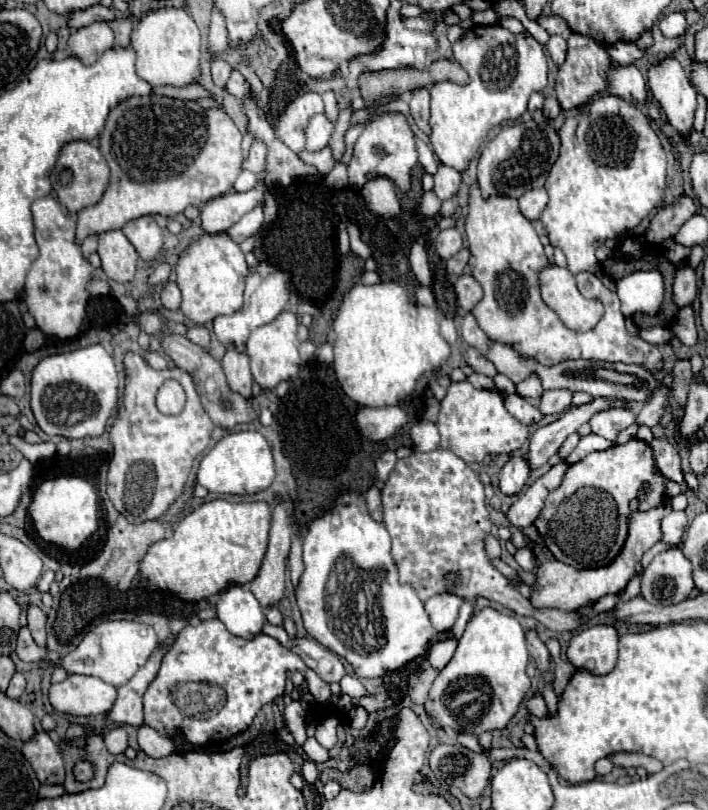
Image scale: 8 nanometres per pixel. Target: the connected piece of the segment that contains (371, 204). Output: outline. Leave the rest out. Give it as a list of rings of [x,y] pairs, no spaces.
[[[372,178],[362,188],[362,194],[366,198],[366,204],[372,212],[382,216],[396,216],[400,214],[400,204],[396,198],[396,188],[388,178]]]

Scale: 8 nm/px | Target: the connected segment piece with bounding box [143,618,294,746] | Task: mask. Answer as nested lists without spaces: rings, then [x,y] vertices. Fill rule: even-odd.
[[[218,618],[200,622],[198,626],[188,624],[188,628],[184,628],[178,634],[174,646],[162,660],[158,678],[148,686],[144,694],[144,724],[168,738],[174,738],[176,732],[182,732],[184,738],[194,746],[204,746],[220,734],[240,734],[252,724],[254,716],[264,704],[274,702],[276,696],[284,694],[286,670],[292,666],[292,656],[294,654],[290,654],[286,648],[282,648],[278,642],[274,642],[274,638],[266,634],[258,634],[250,640],[230,634],[226,626],[218,622]],[[194,680],[218,684],[226,690],[226,704],[222,708],[222,714],[216,714],[210,720],[192,720],[182,716],[172,706],[170,688],[178,682]]]

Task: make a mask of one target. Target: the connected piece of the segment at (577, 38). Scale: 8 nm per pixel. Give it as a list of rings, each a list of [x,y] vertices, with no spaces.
[[[572,32],[568,38],[566,62],[560,66],[558,76],[556,76],[556,96],[558,96],[562,110],[578,108],[586,104],[594,94],[602,92],[606,88],[606,72],[610,66],[612,66],[610,56],[594,38]]]

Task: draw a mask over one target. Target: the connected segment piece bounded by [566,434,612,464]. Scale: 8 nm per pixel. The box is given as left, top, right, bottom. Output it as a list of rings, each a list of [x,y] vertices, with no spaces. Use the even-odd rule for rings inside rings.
[[[588,434],[588,436],[584,436],[584,438],[580,440],[580,444],[578,444],[576,450],[566,458],[566,462],[568,462],[568,464],[576,464],[576,462],[580,462],[584,456],[588,456],[588,454],[592,454],[592,452],[606,450],[606,448],[610,448],[610,446],[612,446],[610,440],[606,440],[606,438],[602,438],[602,436],[596,436],[596,434]]]

